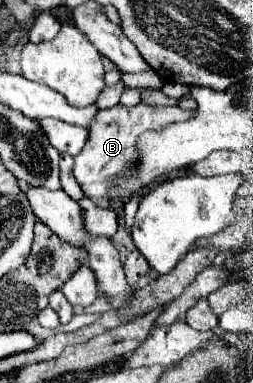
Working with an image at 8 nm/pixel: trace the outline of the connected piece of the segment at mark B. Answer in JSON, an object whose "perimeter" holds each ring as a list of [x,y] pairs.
{"perimeter":[[[113,106],[109,110],[99,110],[91,122],[91,134],[87,138],[87,146],[83,146],[81,154],[75,156],[73,176],[87,198],[105,198],[117,174],[129,174],[139,158],[135,142],[147,130],[161,130],[173,122],[191,120],[197,116],[197,110],[183,110],[179,106],[135,106],[135,110],[127,110],[125,106]]]}

